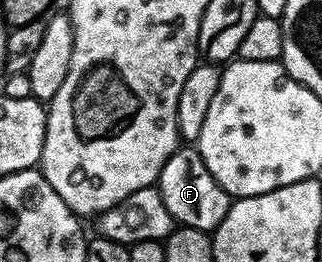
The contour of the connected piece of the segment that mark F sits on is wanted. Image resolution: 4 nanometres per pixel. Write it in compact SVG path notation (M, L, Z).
M181 147L166 159L166 167L162 167L158 188L162 195L162 203L166 203L166 211L170 211L173 222L186 229L201 229L211 234L212 230L226 219L226 211L230 211L234 198L206 171L206 163L202 163L200 150L195 147Z

